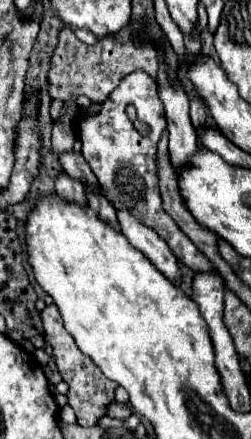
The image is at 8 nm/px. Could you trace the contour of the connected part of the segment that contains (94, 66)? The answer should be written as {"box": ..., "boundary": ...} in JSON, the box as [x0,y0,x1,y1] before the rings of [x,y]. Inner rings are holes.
{"box":[49,21,159,103],"boundary":[[[131,21],[117,35],[97,39],[97,45],[85,45],[75,37],[75,33],[69,27],[65,27],[59,33],[59,45],[51,57],[49,95],[53,99],[63,99],[63,101],[77,99],[77,95],[87,95],[91,101],[103,103],[109,97],[109,93],[117,87],[117,83],[135,69],[143,69],[153,77],[157,77],[159,71],[157,51],[153,49],[149,35],[143,31],[141,23]],[[135,37],[143,41],[143,47],[135,45]]]}

